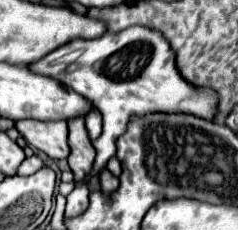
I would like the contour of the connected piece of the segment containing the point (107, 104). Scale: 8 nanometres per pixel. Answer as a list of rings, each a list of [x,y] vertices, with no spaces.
[[[132,26],[118,34],[106,32],[102,38],[94,40],[74,40],[70,46],[54,50],[46,62],[38,62],[38,66],[30,68],[38,74],[60,80],[92,100],[104,118],[104,132],[98,142],[92,142],[96,148],[96,164],[82,184],[96,176],[106,162],[116,156],[116,140],[126,132],[132,116],[142,118],[156,112],[190,114],[210,122],[216,122],[218,116],[218,92],[208,86],[194,86],[188,82],[176,66],[176,52],[170,44],[162,40],[160,32],[144,26]]]

